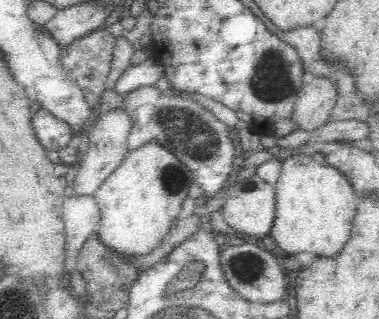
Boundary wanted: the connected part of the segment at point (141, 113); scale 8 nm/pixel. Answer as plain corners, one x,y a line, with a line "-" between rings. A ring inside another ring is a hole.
140,87
124,94
123,106
133,120
127,139
129,150
137,150
145,143
155,140
172,151
191,172
200,189
200,202
207,203
218,194
227,180
231,180
238,161
235,158
230,129
213,113
197,101
172,92
163,94
156,87

